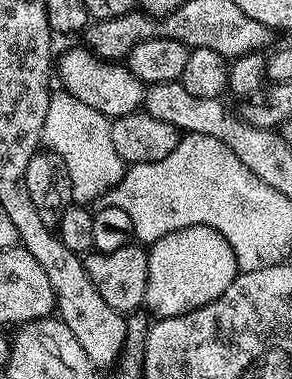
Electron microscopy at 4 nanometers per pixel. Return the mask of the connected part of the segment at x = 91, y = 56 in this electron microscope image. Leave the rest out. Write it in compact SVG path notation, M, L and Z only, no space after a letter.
M80 48L69 49L62 57L60 54L55 65L56 72L57 69L61 72L60 88L75 95L75 99L79 99L81 103L87 103L87 107L95 107L95 111L110 119L138 112L145 104L145 82L133 74L128 64L106 61L92 49Z

